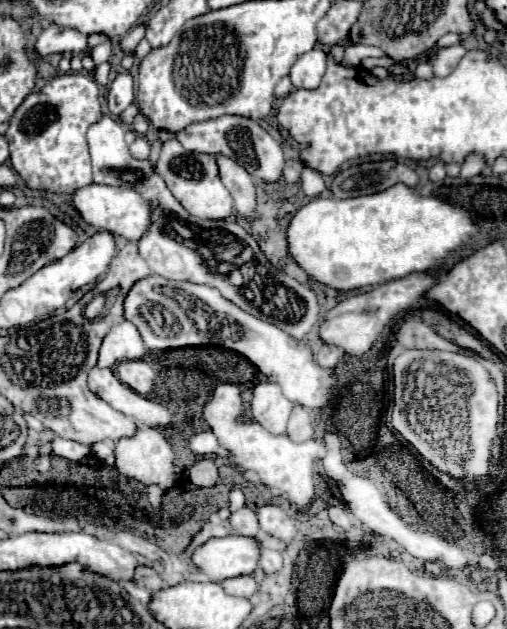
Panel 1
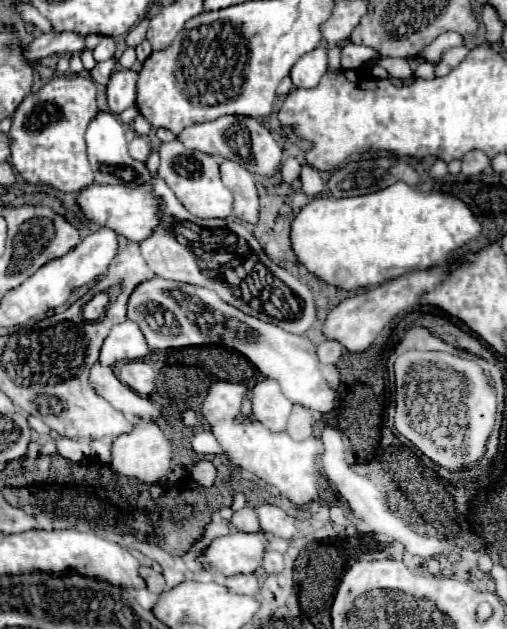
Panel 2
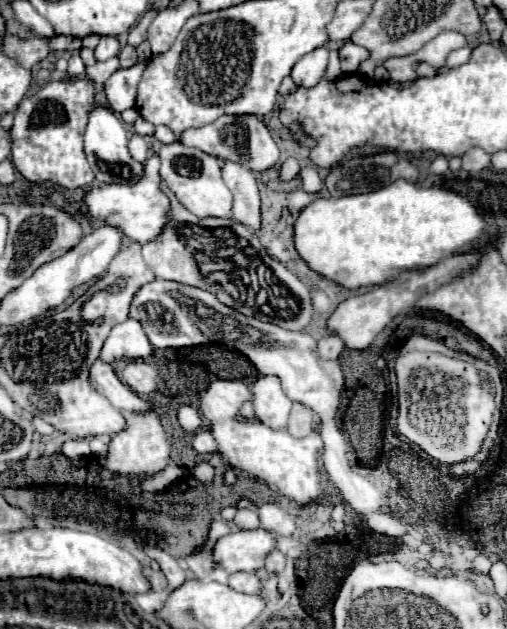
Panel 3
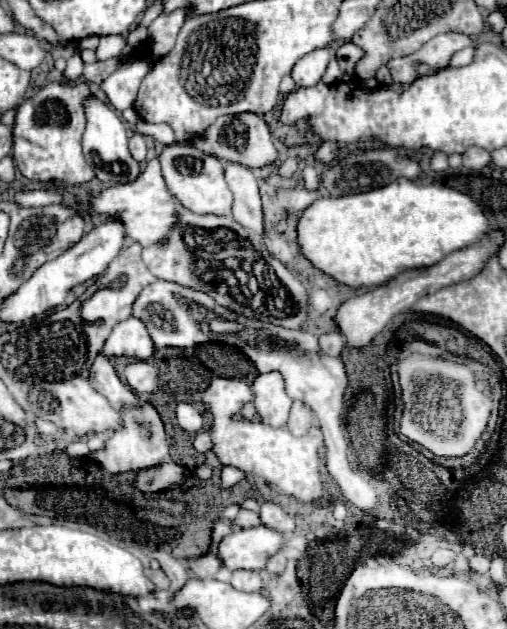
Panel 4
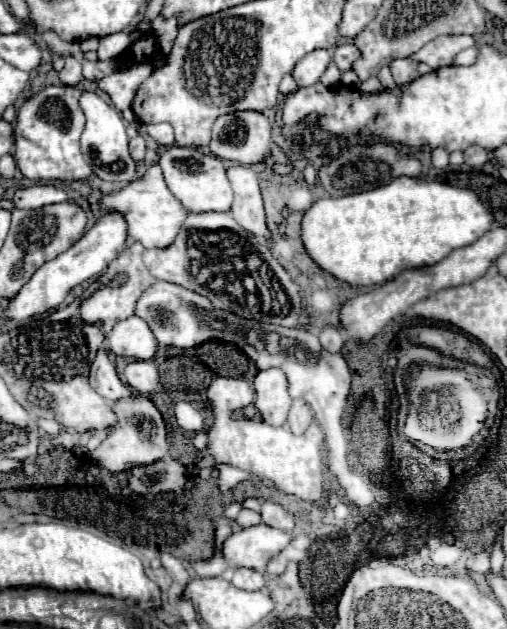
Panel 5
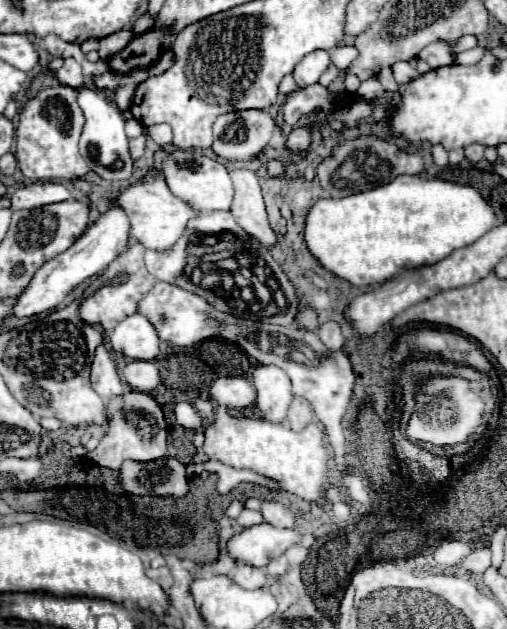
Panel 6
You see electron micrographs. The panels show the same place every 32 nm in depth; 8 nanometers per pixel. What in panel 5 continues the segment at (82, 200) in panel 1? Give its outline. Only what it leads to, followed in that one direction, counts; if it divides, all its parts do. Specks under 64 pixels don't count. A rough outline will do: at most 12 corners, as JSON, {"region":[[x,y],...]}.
{"region":[[158,164],[104,194],[144,248],[168,248],[190,214]]}

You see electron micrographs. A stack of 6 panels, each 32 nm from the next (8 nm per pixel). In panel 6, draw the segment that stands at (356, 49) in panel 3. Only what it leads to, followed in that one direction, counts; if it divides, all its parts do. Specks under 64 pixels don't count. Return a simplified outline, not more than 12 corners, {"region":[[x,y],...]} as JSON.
{"region":[[338,46],[330,52],[332,64],[346,70],[358,56],[354,46]]}

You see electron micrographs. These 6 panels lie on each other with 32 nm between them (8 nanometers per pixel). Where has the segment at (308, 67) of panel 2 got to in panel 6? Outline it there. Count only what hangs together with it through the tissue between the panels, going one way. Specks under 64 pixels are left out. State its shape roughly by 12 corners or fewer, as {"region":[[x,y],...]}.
{"region":[[310,52],[294,68],[300,88],[316,84],[330,66],[330,54]]}

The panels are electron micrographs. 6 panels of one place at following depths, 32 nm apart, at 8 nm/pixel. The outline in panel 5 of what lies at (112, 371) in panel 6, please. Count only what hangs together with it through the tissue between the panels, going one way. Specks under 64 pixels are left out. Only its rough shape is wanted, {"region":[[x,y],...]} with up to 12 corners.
{"region":[[104,348],[90,366],[90,384],[110,402],[132,394]]}

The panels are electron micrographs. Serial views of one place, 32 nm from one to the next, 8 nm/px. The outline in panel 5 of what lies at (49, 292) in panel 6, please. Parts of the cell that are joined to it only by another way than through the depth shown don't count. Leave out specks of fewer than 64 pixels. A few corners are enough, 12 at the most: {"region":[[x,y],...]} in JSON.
{"region":[[106,212],[72,248],[36,270],[4,316],[60,306],[124,250],[124,214]]}

